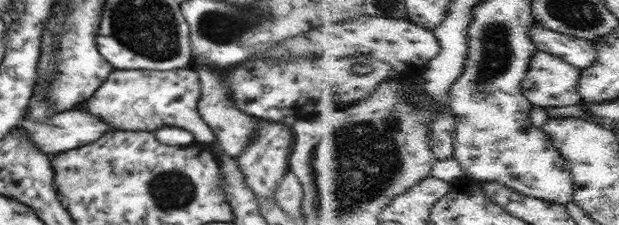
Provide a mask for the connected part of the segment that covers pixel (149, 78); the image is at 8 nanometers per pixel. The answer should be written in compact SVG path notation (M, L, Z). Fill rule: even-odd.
M193 68L167 70L113 70L109 78L87 100L76 108L86 110L117 130L156 131L161 126L177 126L189 130L195 142L213 144L215 134L199 116L197 106L200 82Z

